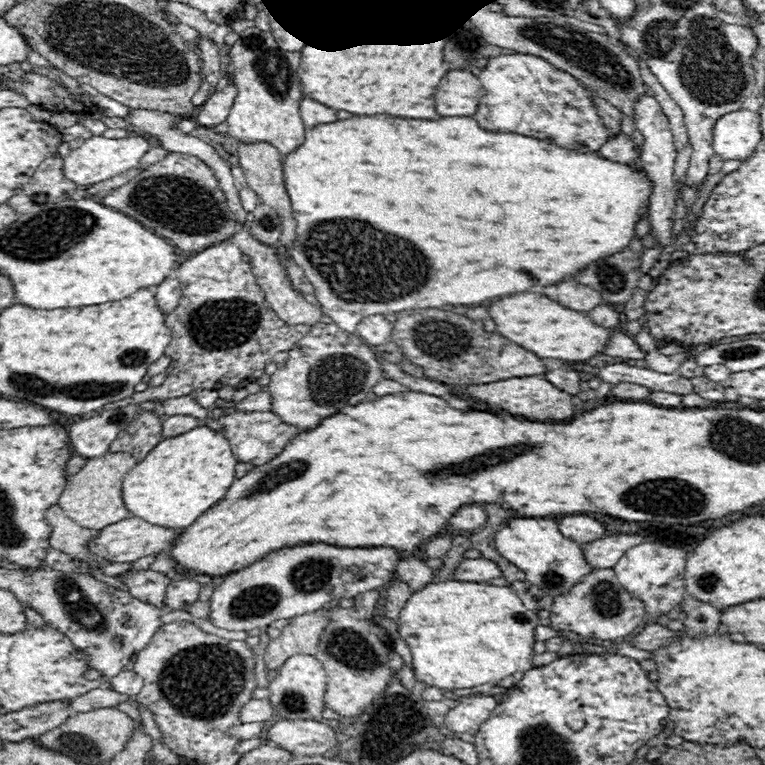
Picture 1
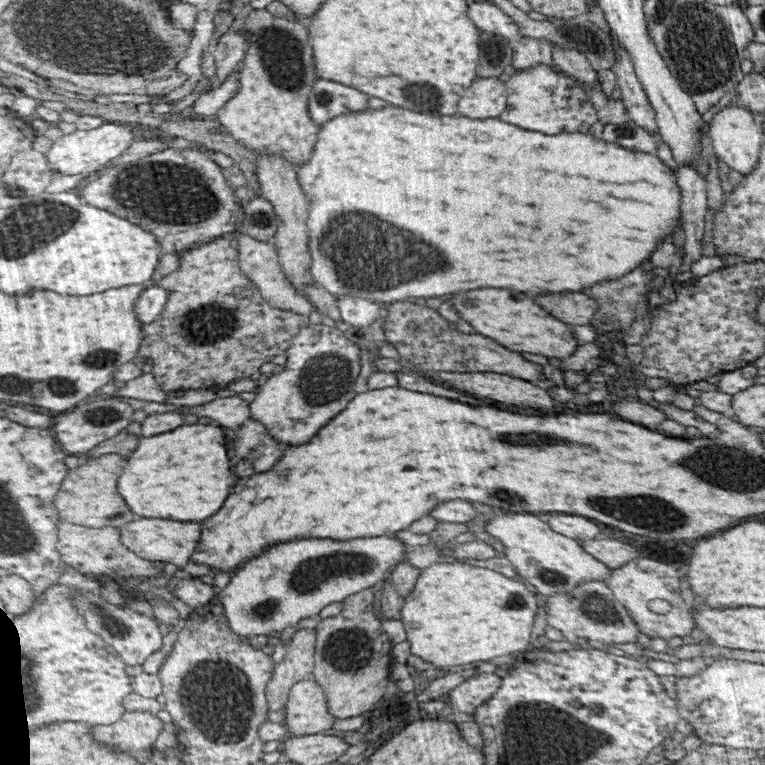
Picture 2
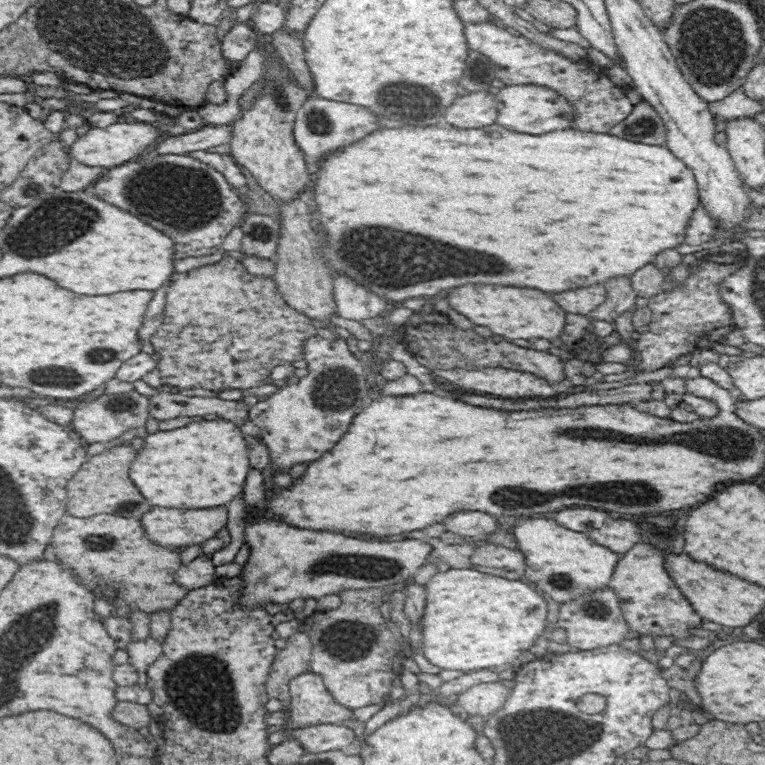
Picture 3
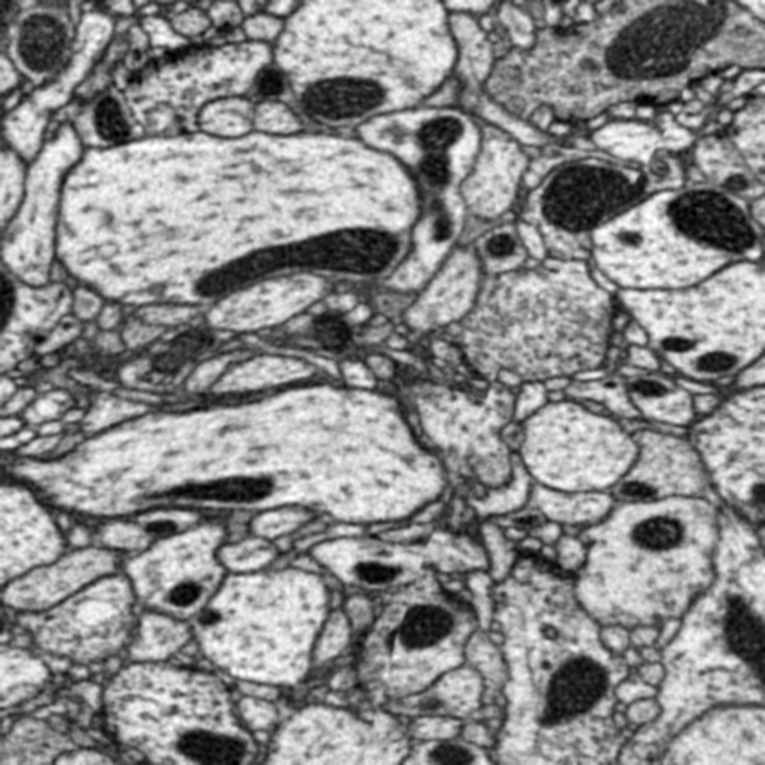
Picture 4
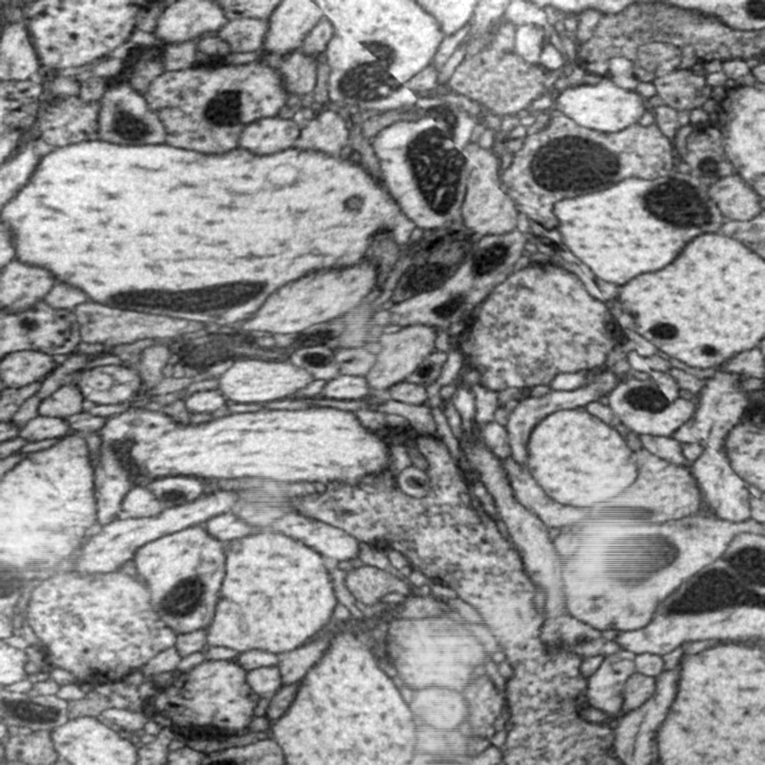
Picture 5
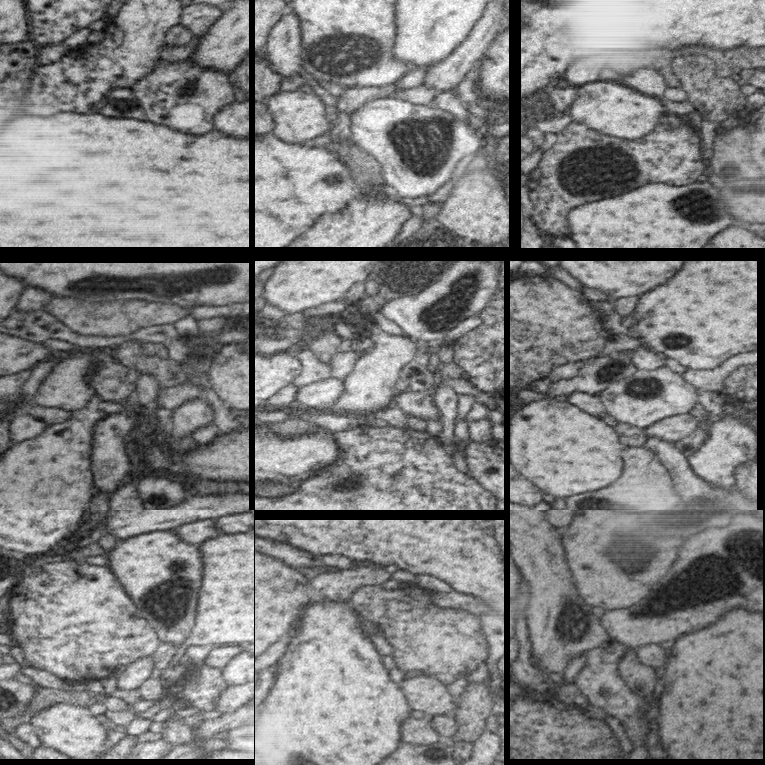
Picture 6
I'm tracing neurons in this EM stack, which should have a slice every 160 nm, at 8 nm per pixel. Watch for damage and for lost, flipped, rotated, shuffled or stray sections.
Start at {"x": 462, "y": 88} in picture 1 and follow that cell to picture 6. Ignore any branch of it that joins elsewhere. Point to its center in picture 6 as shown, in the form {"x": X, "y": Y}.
{"x": 300, "y": 116}

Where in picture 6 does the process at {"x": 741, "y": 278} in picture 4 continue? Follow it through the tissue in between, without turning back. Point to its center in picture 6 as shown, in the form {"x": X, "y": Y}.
{"x": 725, "y": 303}

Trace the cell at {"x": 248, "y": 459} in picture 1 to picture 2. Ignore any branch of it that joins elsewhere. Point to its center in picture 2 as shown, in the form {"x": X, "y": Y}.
{"x": 252, "y": 443}

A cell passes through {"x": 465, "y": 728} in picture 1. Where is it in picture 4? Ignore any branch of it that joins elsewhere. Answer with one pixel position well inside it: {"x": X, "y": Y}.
{"x": 255, "y": 715}

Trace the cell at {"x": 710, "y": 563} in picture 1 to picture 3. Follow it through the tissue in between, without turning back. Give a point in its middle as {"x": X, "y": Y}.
{"x": 738, "y": 533}

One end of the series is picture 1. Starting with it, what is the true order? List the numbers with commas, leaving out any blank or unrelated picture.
1, 2, 3, 4, 5, 6

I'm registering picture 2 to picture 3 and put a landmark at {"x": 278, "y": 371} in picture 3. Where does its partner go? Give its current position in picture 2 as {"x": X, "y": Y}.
{"x": 273, "y": 365}

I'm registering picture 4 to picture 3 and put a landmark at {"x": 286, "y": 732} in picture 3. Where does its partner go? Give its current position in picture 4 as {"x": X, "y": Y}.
{"x": 486, "y": 723}

